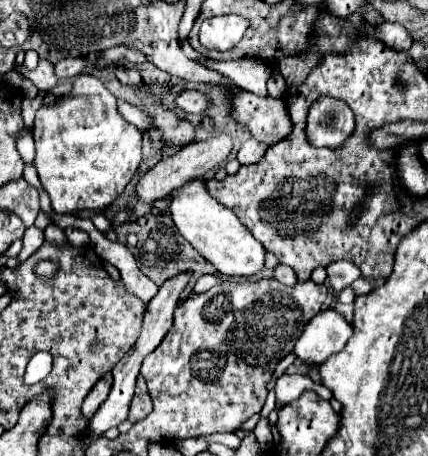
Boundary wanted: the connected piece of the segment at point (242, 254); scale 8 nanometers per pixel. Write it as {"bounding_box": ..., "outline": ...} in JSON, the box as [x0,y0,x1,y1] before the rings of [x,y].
{"bounding_box":[170,179,264,277],"outline":[[[190,179],[182,187],[174,189],[170,195],[170,217],[180,231],[180,235],[222,275],[248,277],[256,275],[264,267],[264,247],[252,237],[252,233],[238,221],[232,209],[216,201],[208,189],[206,179]]]}

